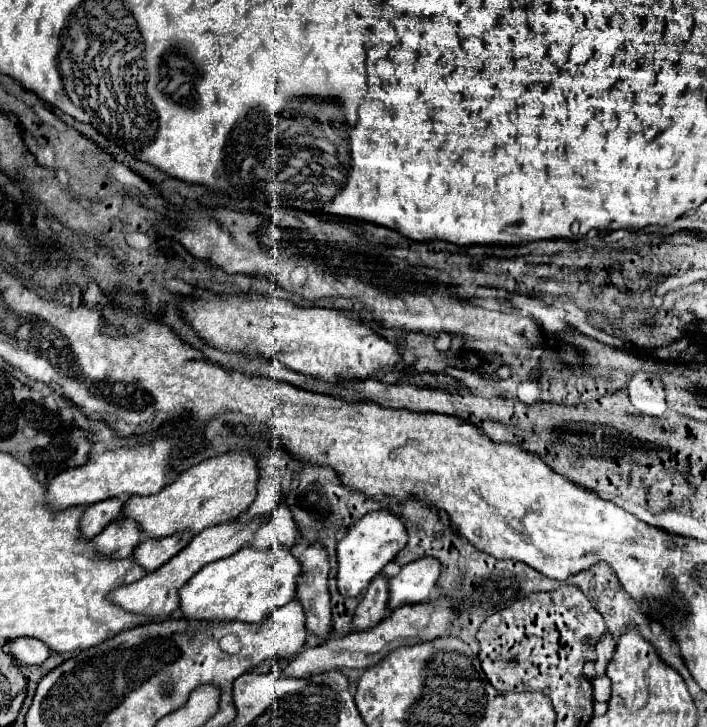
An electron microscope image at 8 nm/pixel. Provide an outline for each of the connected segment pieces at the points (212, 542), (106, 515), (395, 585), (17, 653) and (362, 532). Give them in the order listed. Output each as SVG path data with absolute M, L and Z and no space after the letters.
M233 520L233 522L217 524L217 526L211 526L211 528L203 530L175 558L171 558L161 568L145 574L143 578L139 578L137 582L133 582L129 586L119 586L113 592L109 592L109 600L113 604L117 604L119 608L131 612L131 614L145 614L151 620L169 618L179 608L179 594L177 594L179 588L191 576L195 576L205 564L221 560L221 558L227 558L227 556L235 554L237 550L241 550L243 544L257 532L259 524L261 524L261 520L253 520L253 522L247 522L247 524L239 524L237 520Z
M111 498L93 506L87 506L81 522L79 522L79 530L83 538L93 538L101 532L101 528L107 526L107 522L113 522L115 518L119 518L123 512L123 502L119 498Z
M433 558L413 560L401 566L401 572L389 578L389 612L405 604L423 604L431 598L441 564Z
M15 638L9 642L9 654L19 664L43 664L51 650L37 638Z
M371 512L363 516L359 522L355 522L345 536L337 542L337 588L341 596L359 596L367 590L369 582L383 570L385 564L389 564L399 550L407 544L407 530L391 512Z

